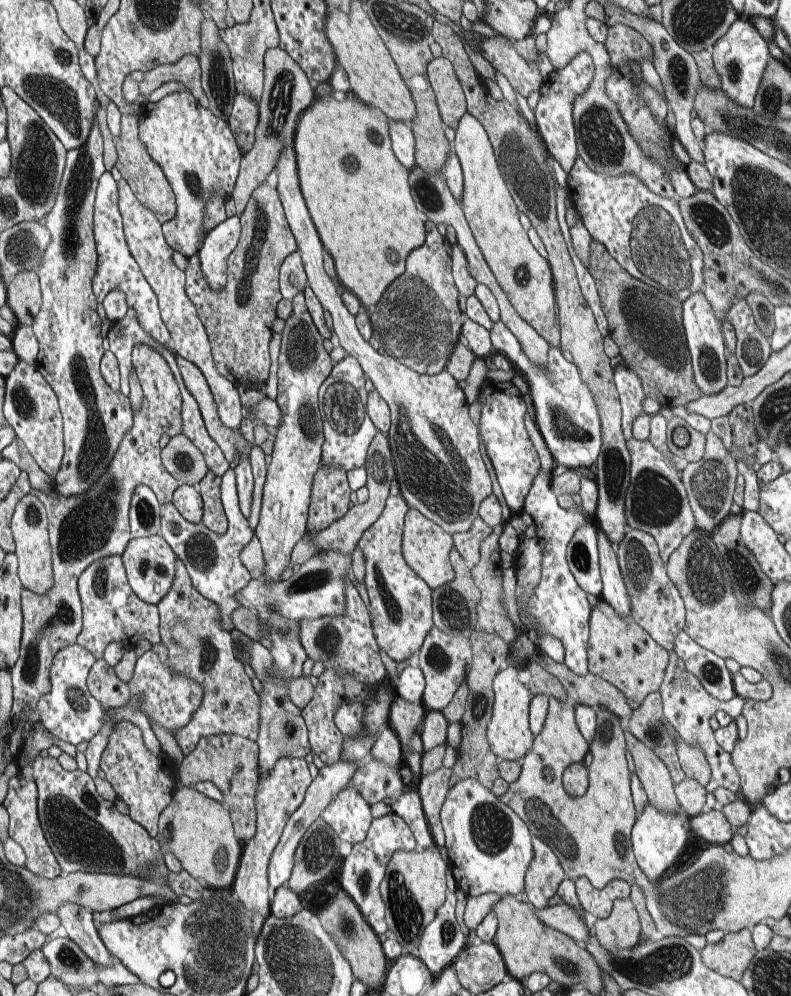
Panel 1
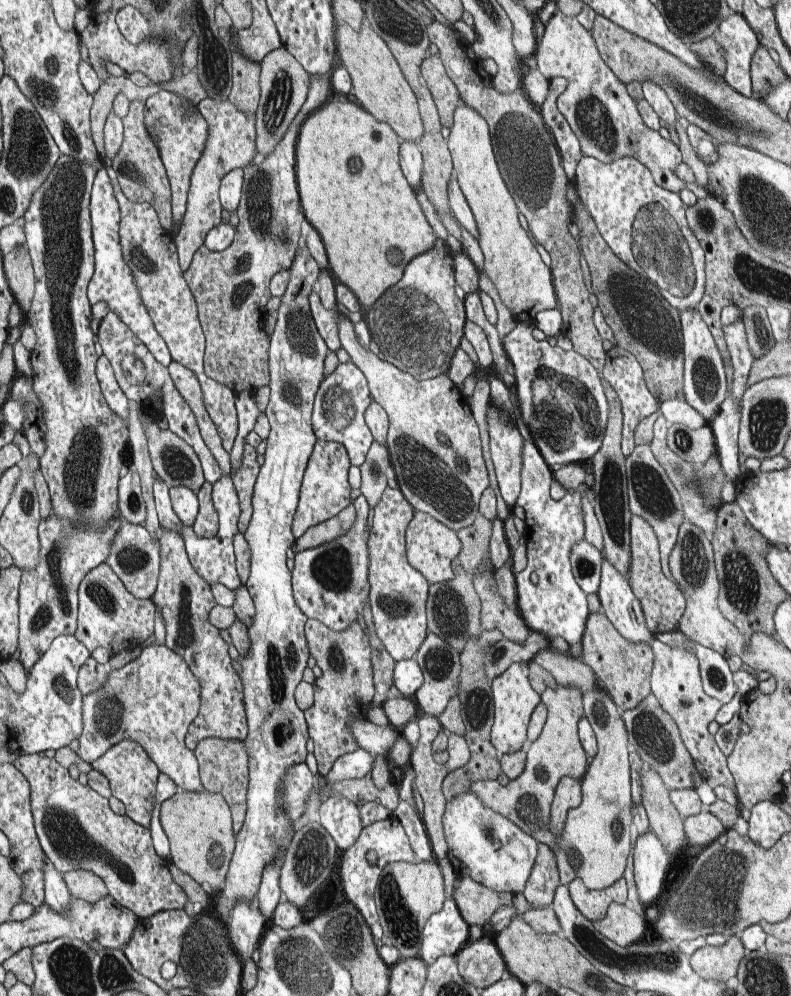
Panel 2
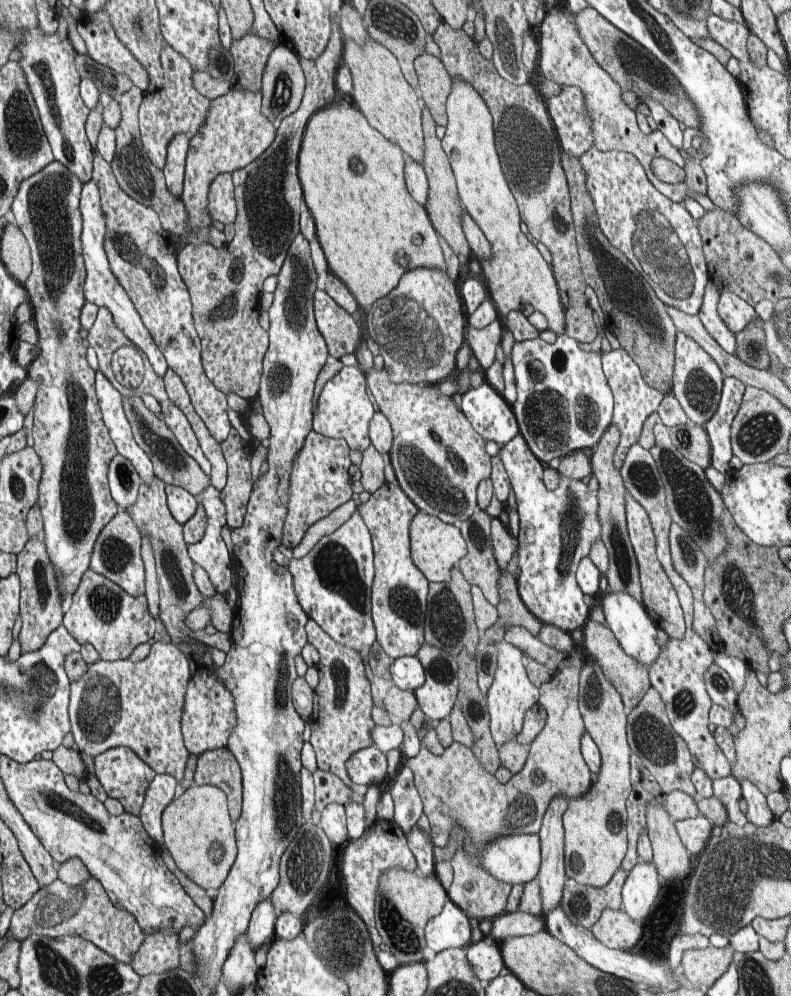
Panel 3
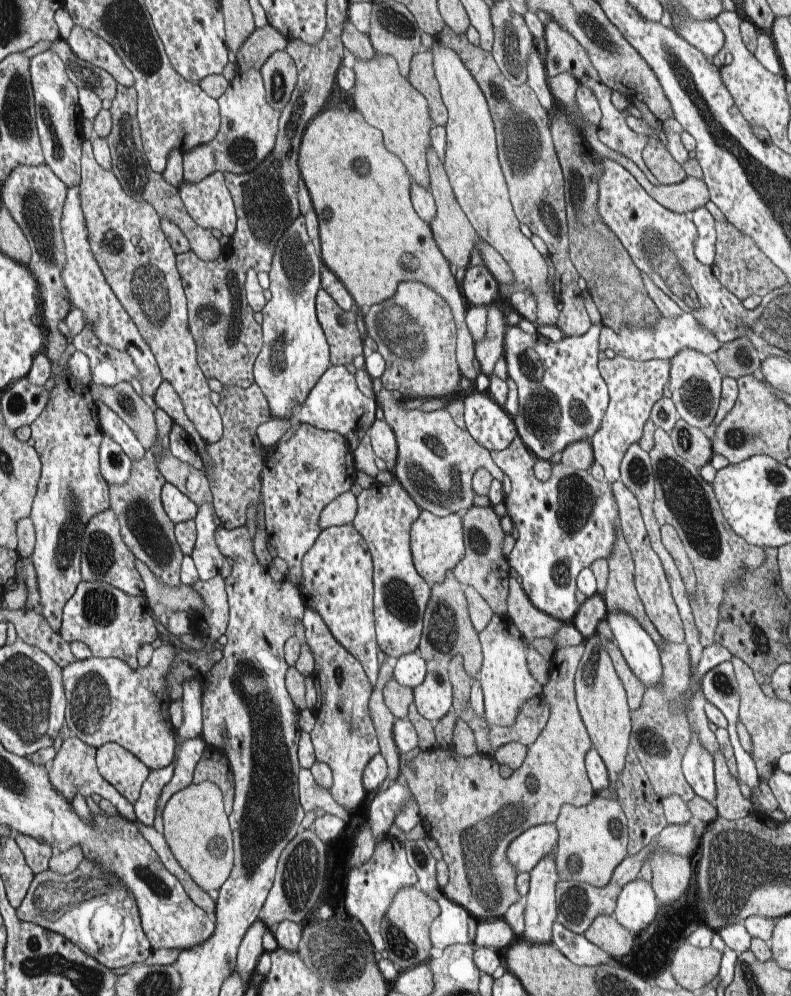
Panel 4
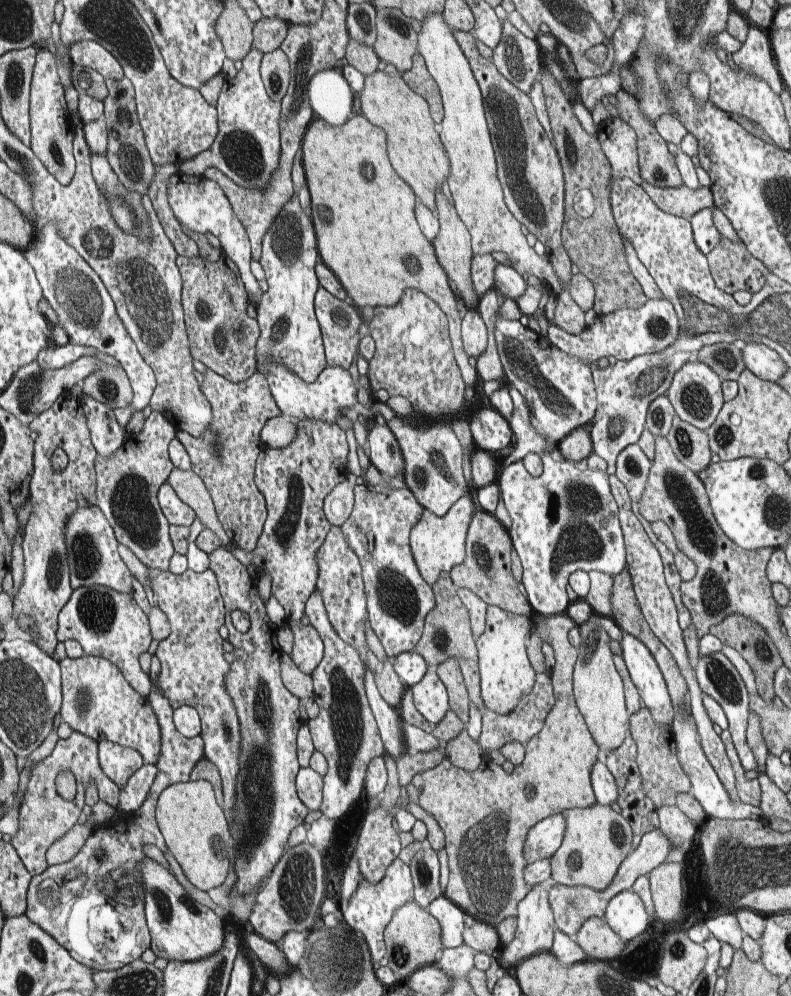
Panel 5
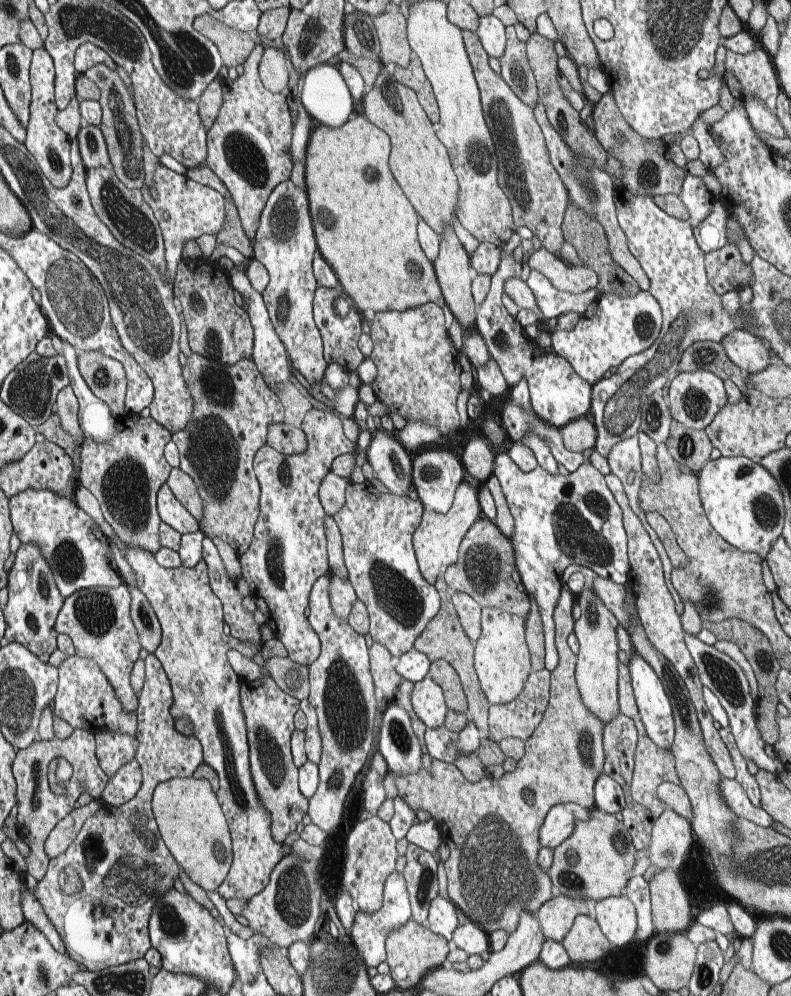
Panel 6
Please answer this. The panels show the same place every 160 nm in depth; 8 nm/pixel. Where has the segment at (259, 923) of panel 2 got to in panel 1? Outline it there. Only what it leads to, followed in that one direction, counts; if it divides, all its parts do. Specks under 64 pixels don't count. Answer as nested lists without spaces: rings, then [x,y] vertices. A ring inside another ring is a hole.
[[[284,757],[280,759],[270,775],[260,777],[256,792],[257,830],[254,838],[248,840],[244,848],[243,859],[240,860],[239,875],[236,876],[232,890],[240,897],[248,912],[262,914],[264,919],[271,915],[270,881],[267,872],[275,849],[282,839],[288,820],[302,807],[306,794],[310,791],[316,776],[311,776],[310,766],[305,759]]]

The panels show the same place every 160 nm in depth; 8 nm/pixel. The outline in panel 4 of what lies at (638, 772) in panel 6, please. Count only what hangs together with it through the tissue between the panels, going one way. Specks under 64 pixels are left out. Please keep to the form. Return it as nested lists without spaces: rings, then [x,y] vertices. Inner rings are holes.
[[[686,642],[662,648],[659,652],[663,667],[662,690],[648,689],[640,708],[631,712],[629,747],[636,752],[658,798],[663,801],[676,795],[688,803],[695,793],[686,782],[681,765],[682,754],[690,742],[689,723],[682,707],[682,697],[689,689],[691,678],[690,652]]]

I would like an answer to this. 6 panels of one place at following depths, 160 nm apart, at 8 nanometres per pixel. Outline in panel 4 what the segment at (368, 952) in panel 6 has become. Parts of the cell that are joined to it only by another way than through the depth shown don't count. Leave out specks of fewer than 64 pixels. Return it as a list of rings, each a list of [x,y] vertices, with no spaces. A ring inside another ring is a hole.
[[[394,836],[386,837],[378,846],[372,858],[358,868],[351,868],[344,883],[344,905],[349,916],[358,920],[371,937],[378,955],[385,950],[385,942],[381,934],[382,920],[394,900],[394,896],[404,888],[416,886],[418,877],[412,869],[410,859],[407,857],[403,844],[398,842]]]

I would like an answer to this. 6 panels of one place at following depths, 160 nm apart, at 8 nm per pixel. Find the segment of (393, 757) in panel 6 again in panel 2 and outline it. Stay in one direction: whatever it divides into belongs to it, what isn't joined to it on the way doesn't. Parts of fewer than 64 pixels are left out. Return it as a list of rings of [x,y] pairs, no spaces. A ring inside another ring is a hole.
[[[361,492],[353,499],[356,520],[352,528],[340,538],[313,549],[294,554],[293,588],[296,604],[309,619],[316,619],[335,631],[343,631],[357,621],[369,596],[369,552],[366,532],[370,507]]]

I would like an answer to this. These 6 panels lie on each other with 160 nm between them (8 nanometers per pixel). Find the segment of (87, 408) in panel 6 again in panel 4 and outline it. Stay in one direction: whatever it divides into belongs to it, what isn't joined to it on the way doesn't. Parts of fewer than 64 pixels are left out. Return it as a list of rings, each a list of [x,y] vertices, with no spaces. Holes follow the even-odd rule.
[[[103,434],[101,465],[103,477],[109,486],[128,482],[132,461],[108,434]]]

